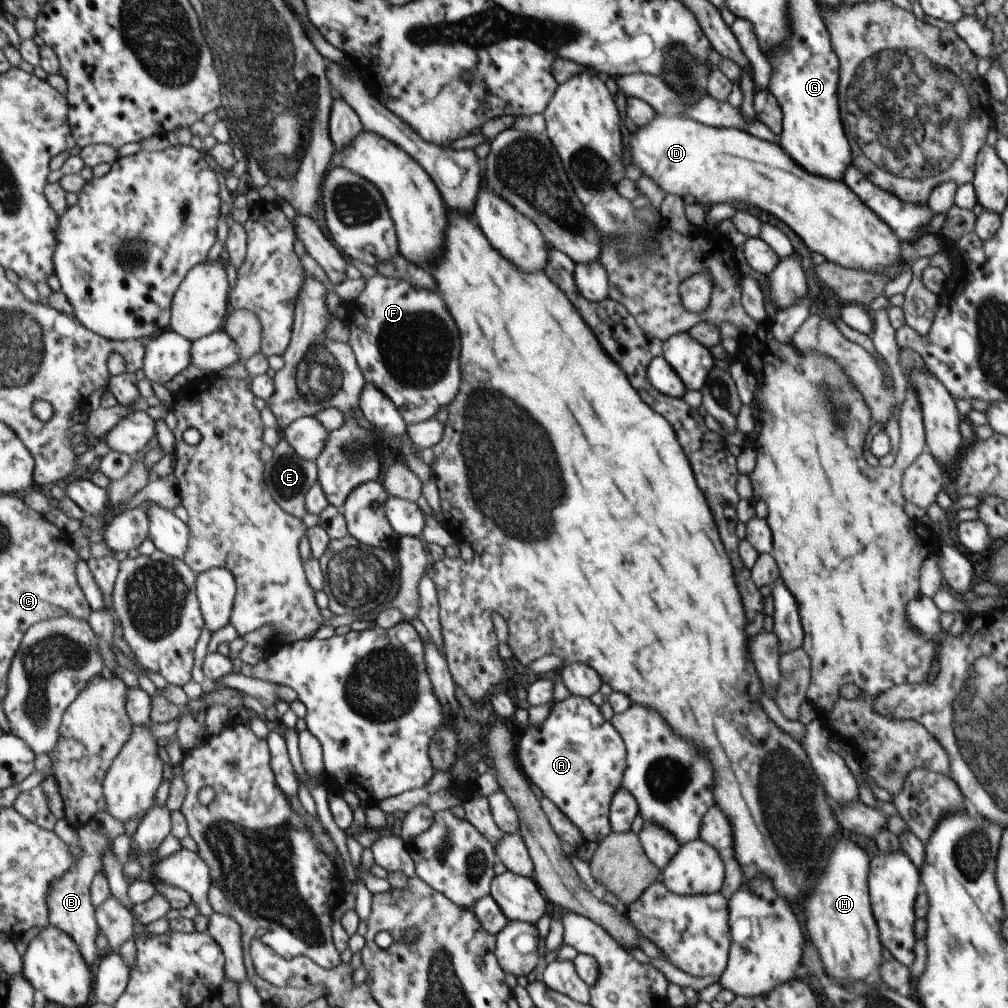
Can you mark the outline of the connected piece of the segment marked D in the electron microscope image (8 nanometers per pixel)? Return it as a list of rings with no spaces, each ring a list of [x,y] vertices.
[[[657,114],[650,124],[637,128],[636,132],[630,134],[630,156],[631,163],[638,166],[644,176],[652,178],[666,194],[692,194],[706,210],[712,204],[720,202],[738,202],[760,208],[782,220],[812,252],[818,252],[826,260],[840,266],[868,272],[884,272],[892,264],[903,263],[903,243],[896,238],[896,232],[892,232],[892,228],[884,220],[880,220],[880,216],[872,212],[846,183],[808,174],[778,144],[752,138],[750,134],[732,128],[712,128],[688,117],[665,117]]]

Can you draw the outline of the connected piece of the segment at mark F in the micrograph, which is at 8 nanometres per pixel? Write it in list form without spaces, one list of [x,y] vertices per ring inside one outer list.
[[[382,275],[366,278],[366,288],[348,307],[352,320],[346,320],[351,330],[349,340],[356,360],[364,374],[364,380],[380,388],[398,408],[406,425],[424,422],[435,417],[440,408],[448,406],[456,398],[460,386],[460,336],[454,320],[450,320],[442,298],[430,290],[416,288],[404,280]]]

